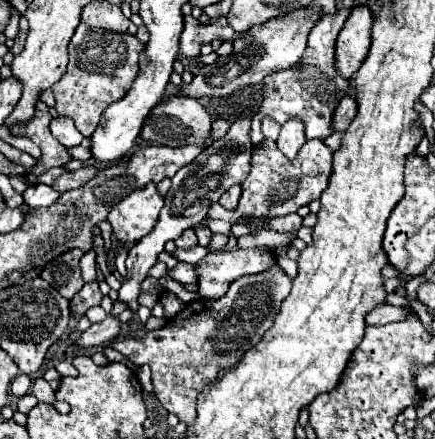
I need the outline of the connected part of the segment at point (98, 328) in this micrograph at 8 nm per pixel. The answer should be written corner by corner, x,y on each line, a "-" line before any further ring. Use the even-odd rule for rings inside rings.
108,313
108,317
100,323
92,323
90,329
86,329
82,333
82,337
78,339
78,345
82,345
84,349
90,347
100,347
102,343
108,343
112,339
116,339
120,333
120,319
114,317
112,313

